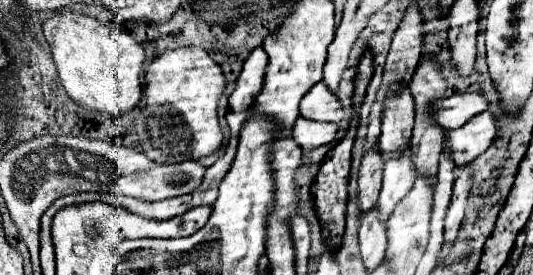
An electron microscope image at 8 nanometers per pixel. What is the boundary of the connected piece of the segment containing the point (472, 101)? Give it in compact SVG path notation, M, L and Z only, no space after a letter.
M465 93L465 95L453 95L441 99L433 111L437 111L437 123L441 127L457 129L463 123L467 123L471 117L483 113L487 109L487 99L483 93Z

